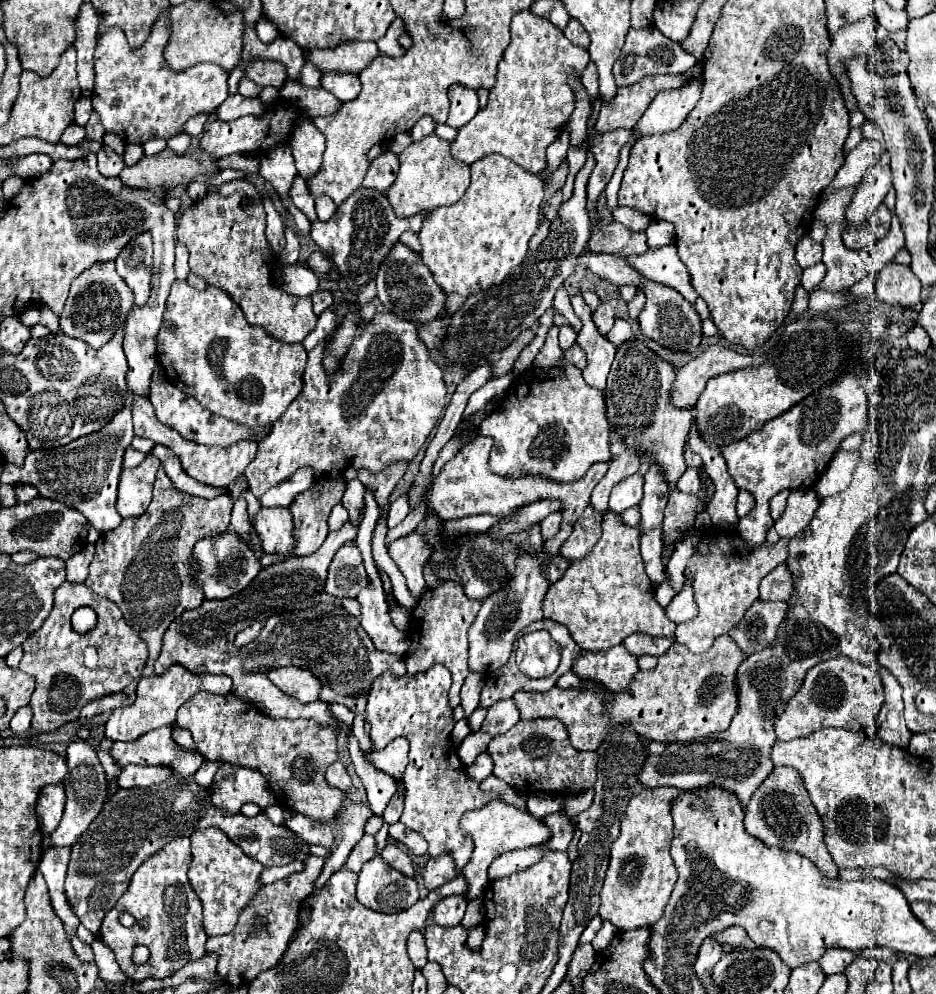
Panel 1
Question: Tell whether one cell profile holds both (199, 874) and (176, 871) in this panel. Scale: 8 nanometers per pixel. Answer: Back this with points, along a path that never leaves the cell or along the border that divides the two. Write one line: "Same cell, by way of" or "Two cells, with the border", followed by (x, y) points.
Two cells, with the border (190, 838), (192, 860), (188, 869), (188, 877), (192, 889), (194, 889), (202, 902), (203, 928), (209, 936)

